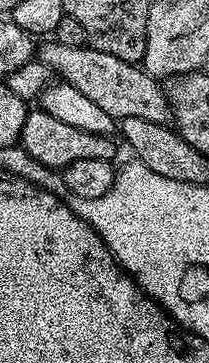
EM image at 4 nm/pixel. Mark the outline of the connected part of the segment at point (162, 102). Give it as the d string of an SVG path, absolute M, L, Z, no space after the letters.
M55 38L44 41L45 44L36 49L36 59L49 67L50 73L57 72L64 83L75 86L85 97L91 98L95 106L99 106L107 114L119 122L123 118L147 118L147 122L169 124L169 97L166 89L161 88L156 79L145 71L144 67L129 64L123 58L114 58L111 54L103 54L91 47L63 46Z

